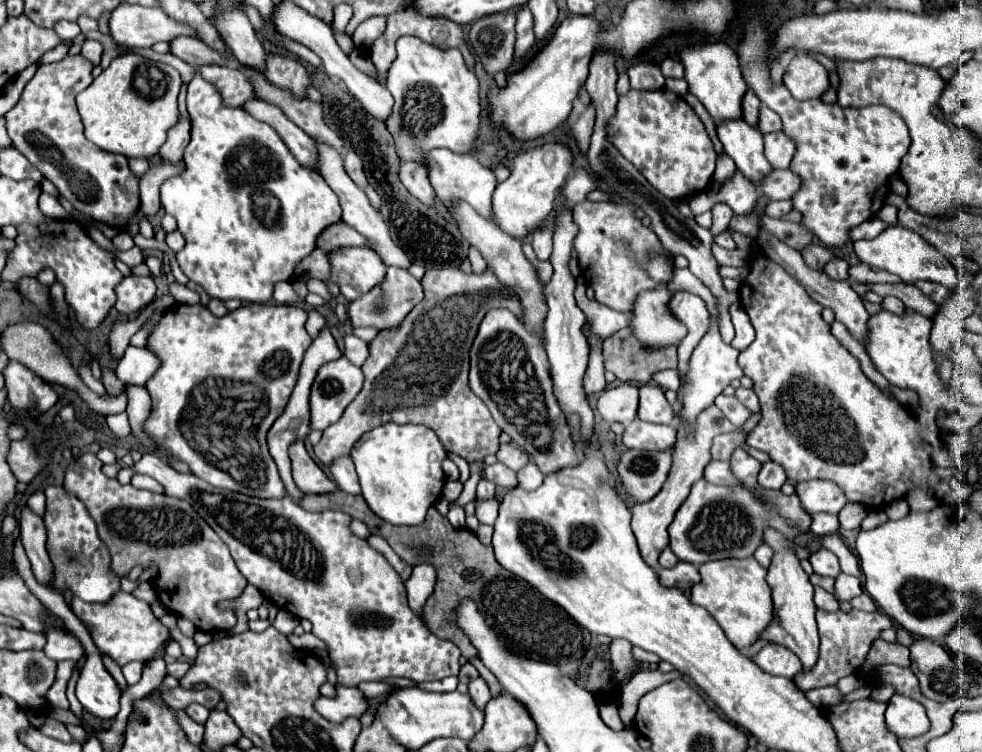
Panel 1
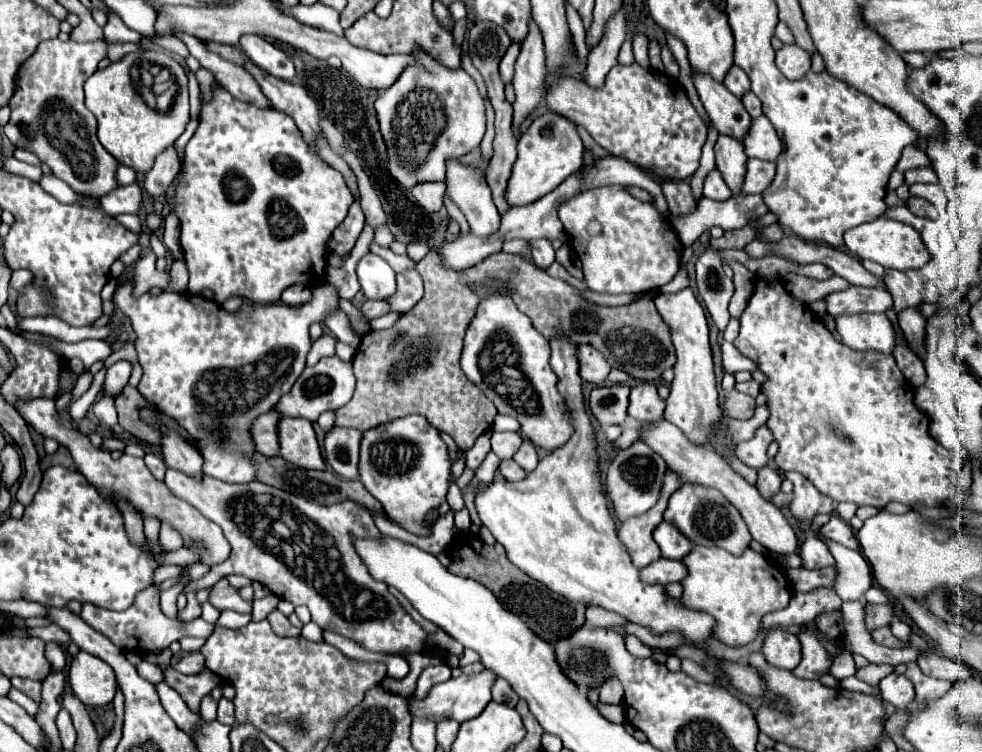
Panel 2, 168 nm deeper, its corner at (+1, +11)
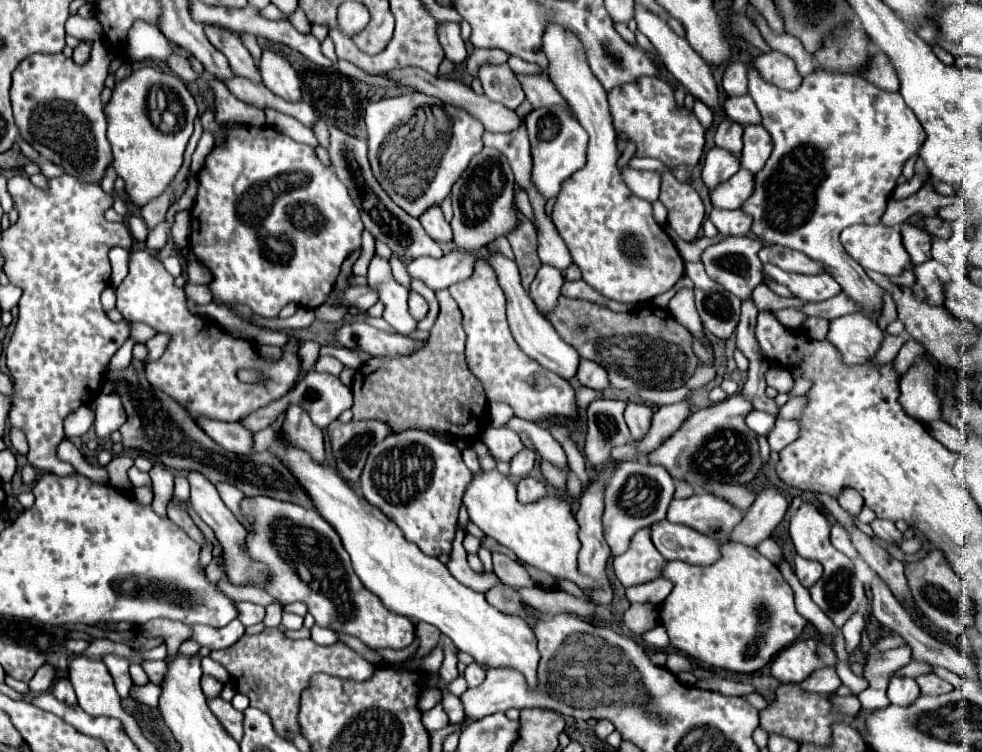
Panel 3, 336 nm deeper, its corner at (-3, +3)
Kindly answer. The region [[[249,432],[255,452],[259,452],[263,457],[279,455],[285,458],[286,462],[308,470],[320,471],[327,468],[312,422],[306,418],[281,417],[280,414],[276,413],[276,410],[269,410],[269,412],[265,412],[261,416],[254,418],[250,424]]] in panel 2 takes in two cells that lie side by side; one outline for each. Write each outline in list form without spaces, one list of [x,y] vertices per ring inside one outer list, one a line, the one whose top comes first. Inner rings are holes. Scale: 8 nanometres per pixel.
[[[269,410],[254,418],[250,424],[249,432],[255,452],[259,452],[263,457],[279,455],[277,429],[280,420],[281,416],[276,410]]]
[[[281,417],[278,422],[279,456],[308,470],[326,469],[312,422],[302,417]]]

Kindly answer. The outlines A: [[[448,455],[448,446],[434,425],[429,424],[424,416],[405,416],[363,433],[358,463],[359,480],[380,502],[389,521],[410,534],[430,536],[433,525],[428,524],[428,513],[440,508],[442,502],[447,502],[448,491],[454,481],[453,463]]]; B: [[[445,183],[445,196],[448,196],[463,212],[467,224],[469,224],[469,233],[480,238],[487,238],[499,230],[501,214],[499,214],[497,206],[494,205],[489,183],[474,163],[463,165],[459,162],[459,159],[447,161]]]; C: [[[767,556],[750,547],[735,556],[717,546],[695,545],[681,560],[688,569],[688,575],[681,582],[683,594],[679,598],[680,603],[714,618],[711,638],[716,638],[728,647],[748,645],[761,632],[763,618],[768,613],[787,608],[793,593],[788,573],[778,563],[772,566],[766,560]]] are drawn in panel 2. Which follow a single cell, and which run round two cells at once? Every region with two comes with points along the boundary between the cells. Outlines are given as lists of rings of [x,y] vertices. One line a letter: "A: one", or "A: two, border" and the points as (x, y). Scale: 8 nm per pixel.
A: one
B: one
C: one

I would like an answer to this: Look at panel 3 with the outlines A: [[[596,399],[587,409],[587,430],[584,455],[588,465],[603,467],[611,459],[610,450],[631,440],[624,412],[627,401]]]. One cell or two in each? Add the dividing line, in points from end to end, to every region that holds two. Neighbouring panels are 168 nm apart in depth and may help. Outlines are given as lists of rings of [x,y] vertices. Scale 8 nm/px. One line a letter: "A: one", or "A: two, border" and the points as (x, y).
A: one

